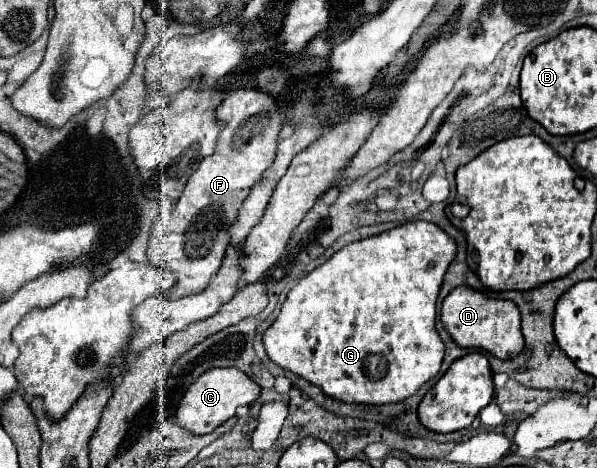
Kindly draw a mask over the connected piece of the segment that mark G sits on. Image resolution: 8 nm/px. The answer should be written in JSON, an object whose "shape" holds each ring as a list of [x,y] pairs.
{"shape":[[[407,221],[399,227],[393,227],[381,235],[375,237],[367,237],[355,243],[345,245],[343,249],[339,249],[331,259],[327,259],[323,265],[315,267],[309,275],[305,275],[287,295],[279,317],[275,319],[275,323],[263,333],[263,345],[271,357],[273,363],[277,363],[279,367],[293,371],[301,377],[305,377],[307,381],[311,381],[313,385],[321,387],[329,397],[339,399],[343,403],[367,403],[367,405],[385,405],[385,403],[397,403],[403,401],[411,395],[415,395],[419,391],[419,387],[423,383],[427,383],[429,379],[433,379],[439,369],[441,369],[441,361],[445,355],[445,345],[443,339],[439,337],[437,329],[435,329],[435,303],[443,285],[443,277],[451,265],[451,261],[455,259],[457,253],[457,243],[453,237],[449,237],[441,227],[437,227],[435,223],[429,221]]]}

